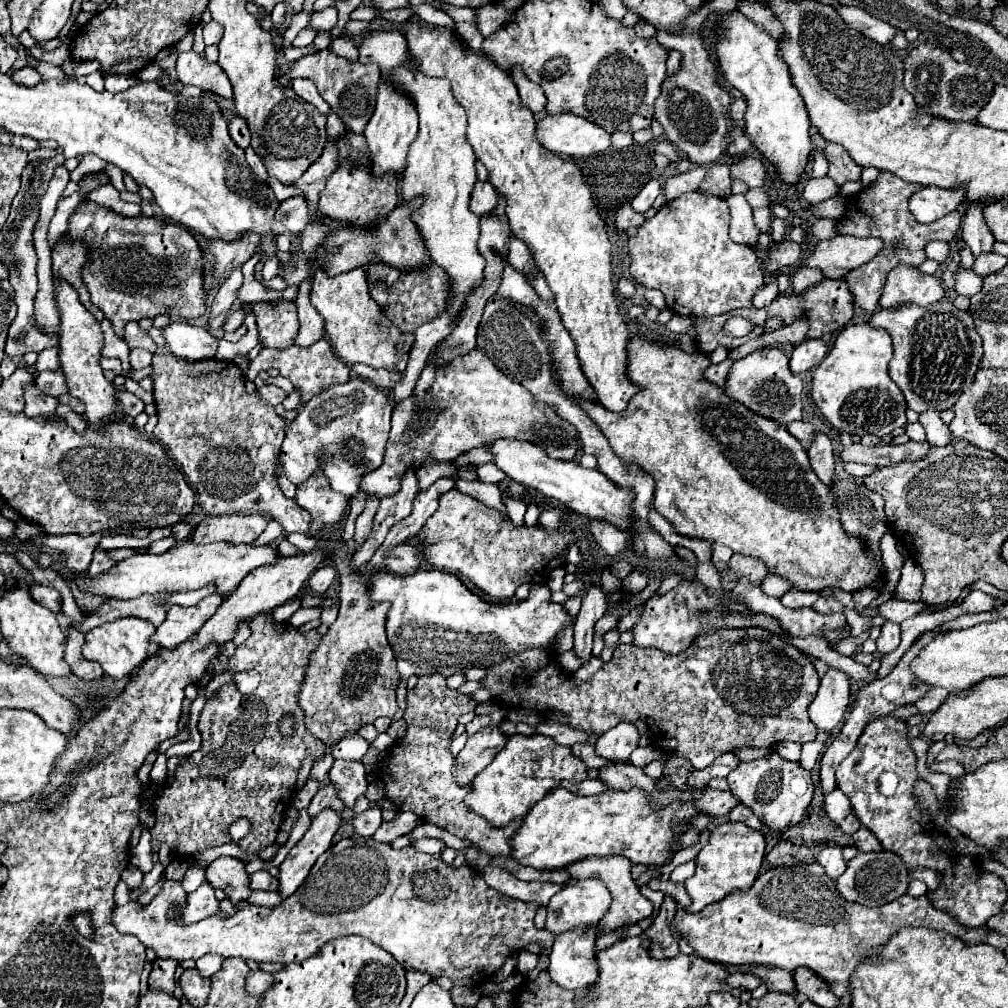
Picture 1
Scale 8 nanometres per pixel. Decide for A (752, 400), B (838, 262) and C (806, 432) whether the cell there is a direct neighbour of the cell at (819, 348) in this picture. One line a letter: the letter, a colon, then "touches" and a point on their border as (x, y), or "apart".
A: touches (789, 366)
B: apart
C: apart

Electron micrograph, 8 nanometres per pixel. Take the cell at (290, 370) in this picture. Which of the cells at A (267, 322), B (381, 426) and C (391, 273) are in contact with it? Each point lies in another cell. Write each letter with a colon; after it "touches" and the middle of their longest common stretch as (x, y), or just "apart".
A: touches (277, 348)
B: touches (327, 388)
C: apart

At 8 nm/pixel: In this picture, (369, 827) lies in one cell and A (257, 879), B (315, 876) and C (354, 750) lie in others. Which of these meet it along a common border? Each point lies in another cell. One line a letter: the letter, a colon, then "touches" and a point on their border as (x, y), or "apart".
A: apart
B: touches (363, 836)
C: apart

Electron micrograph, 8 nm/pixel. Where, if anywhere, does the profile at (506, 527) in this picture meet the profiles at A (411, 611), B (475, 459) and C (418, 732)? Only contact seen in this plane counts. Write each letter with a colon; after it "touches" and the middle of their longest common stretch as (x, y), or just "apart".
A: touches (444, 570)
B: apart
C: apart

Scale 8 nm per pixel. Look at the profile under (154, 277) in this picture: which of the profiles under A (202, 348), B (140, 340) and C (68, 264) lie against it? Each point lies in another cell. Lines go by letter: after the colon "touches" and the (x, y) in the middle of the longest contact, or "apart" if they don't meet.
A: touches (180, 319)
B: touches (125, 326)
C: touches (81, 276)

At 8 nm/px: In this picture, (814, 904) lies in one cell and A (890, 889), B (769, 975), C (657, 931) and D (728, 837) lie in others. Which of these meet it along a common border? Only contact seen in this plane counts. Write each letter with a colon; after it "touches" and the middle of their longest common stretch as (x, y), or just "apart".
A: touches (863, 904)
B: touches (773, 967)
C: touches (673, 915)
D: touches (718, 901)

